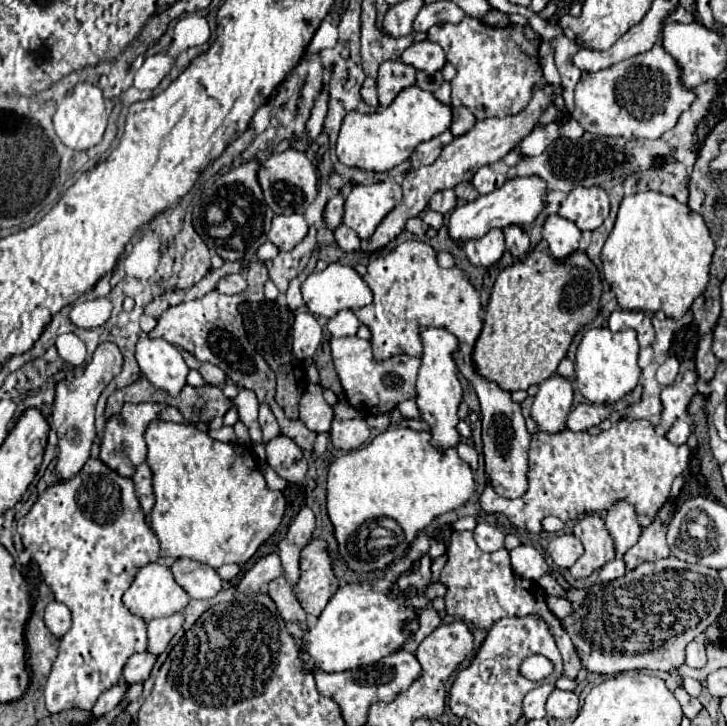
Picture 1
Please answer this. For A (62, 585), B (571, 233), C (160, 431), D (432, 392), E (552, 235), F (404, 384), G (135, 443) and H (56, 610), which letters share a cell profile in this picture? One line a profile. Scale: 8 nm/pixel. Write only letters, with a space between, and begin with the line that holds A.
A
B E
C
D
F
G
H

